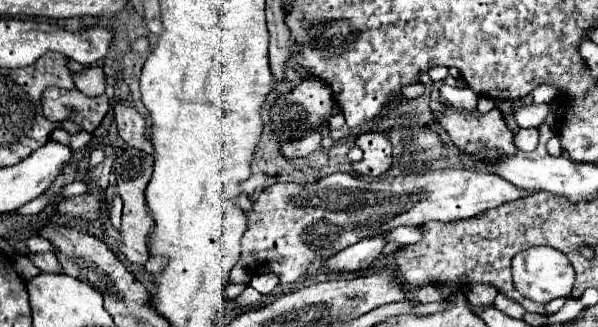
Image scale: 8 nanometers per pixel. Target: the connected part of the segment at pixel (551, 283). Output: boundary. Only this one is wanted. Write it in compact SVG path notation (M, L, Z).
M538 246L538 248L528 248L518 252L512 260L512 276L514 276L516 290L522 296L540 304L548 304L554 298L570 298L572 284L574 284L574 270L570 260L562 252L548 246Z

